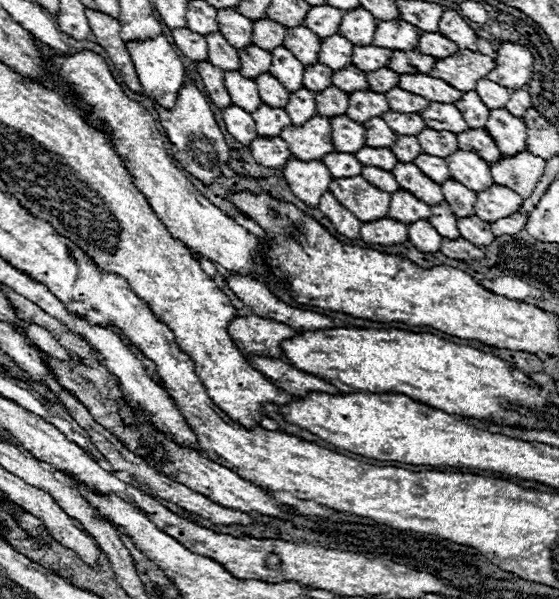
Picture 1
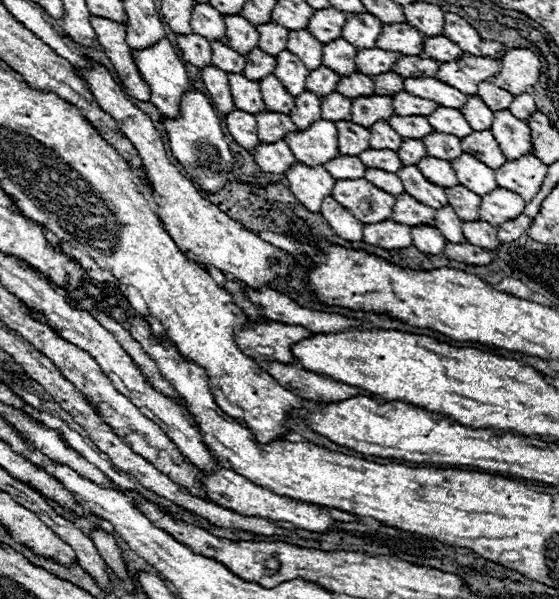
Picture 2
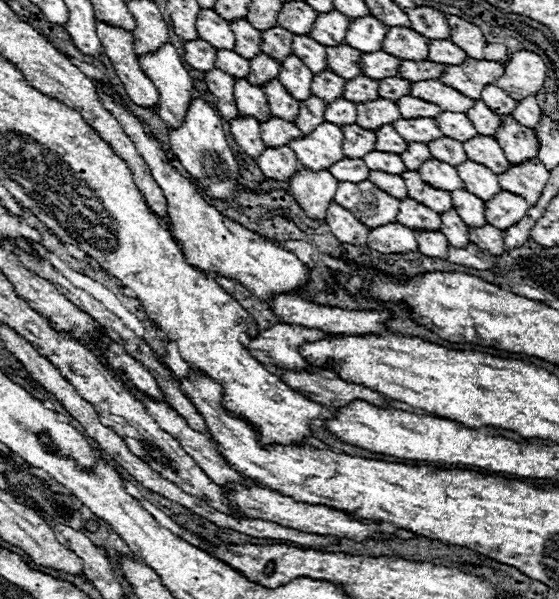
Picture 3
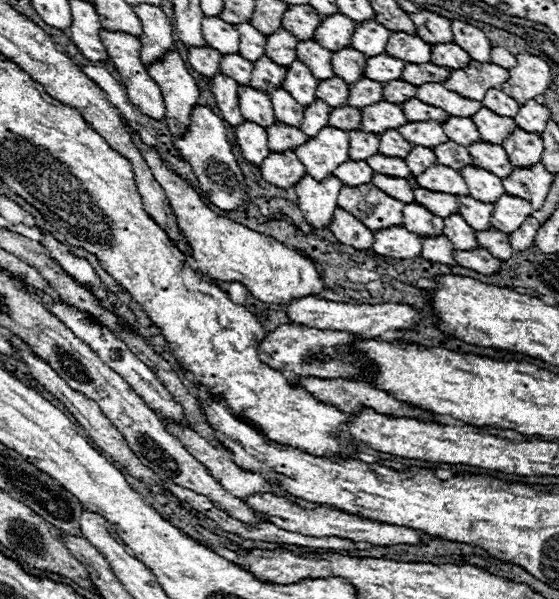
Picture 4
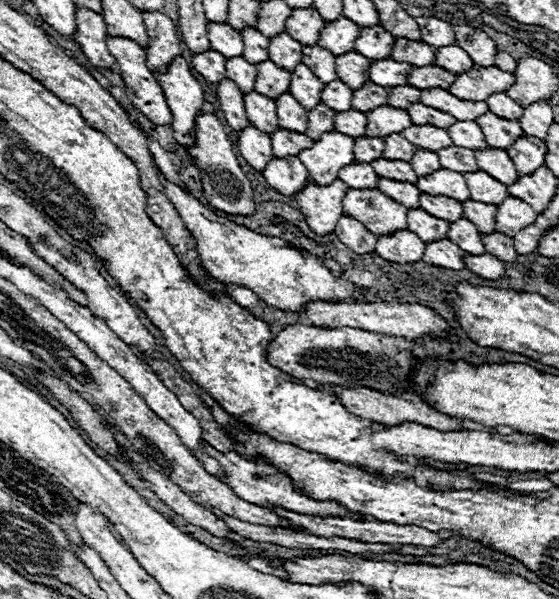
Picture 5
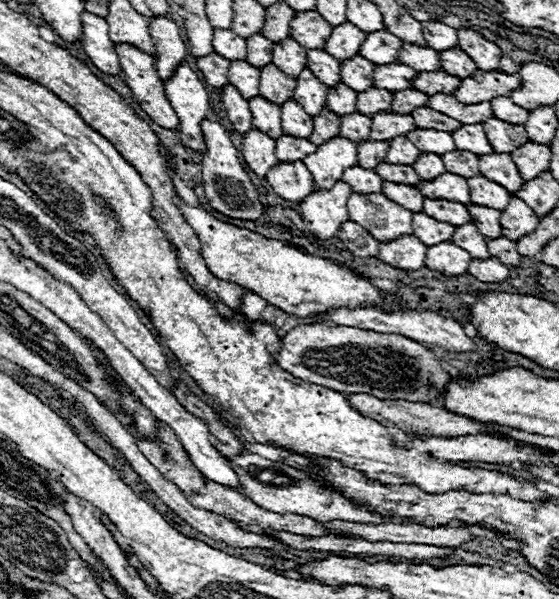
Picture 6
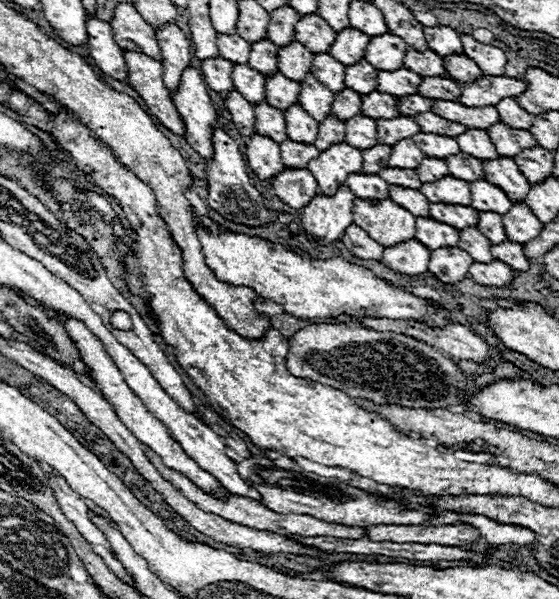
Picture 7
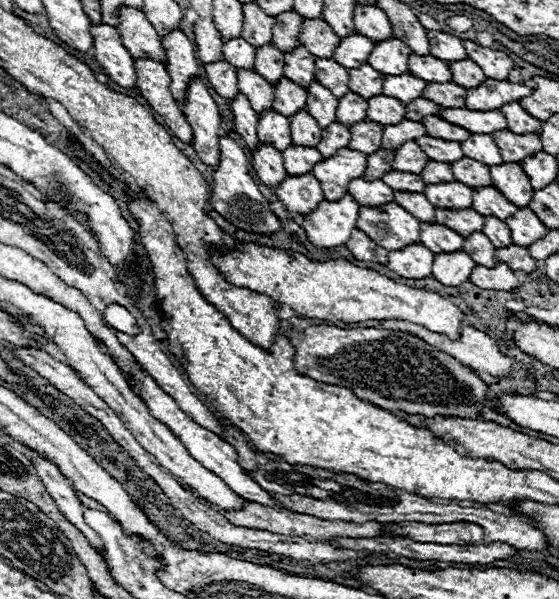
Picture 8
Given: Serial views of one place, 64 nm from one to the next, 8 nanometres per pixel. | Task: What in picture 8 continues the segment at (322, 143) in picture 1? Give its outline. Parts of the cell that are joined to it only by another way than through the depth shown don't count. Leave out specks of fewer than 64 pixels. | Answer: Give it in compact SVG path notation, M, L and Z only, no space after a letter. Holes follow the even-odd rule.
M340 148L330 158L322 158L314 164L312 174L320 180L322 192L326 200L338 200L348 190L348 182L352 178L364 176L366 156L362 152Z

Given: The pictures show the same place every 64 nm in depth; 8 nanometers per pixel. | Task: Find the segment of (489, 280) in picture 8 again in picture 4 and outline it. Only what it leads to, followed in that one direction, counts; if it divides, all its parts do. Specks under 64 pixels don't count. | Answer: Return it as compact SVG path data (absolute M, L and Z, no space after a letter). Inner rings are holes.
M474 248L474 250L454 250L454 260L456 264L464 268L472 268L480 274L494 274L500 268L500 260L494 258L488 250L484 248Z

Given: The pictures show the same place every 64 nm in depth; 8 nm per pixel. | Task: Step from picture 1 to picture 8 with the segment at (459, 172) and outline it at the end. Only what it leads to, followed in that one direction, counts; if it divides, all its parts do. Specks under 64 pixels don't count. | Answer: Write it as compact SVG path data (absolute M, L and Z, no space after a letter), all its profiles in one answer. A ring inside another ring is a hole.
M492 186L474 188L472 208L482 216L498 216L500 220L506 220L508 216L512 216L512 212L516 212L516 206L510 200L506 200L506 196L500 190Z

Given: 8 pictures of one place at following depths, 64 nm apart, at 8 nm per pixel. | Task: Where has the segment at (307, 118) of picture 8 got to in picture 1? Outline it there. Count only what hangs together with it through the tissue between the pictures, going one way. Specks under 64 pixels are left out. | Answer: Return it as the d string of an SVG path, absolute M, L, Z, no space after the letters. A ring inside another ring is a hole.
M268 72L260 74L256 78L256 86L258 86L258 94L260 94L260 100L268 106L274 106L274 108L284 108L284 104L288 102L288 90Z

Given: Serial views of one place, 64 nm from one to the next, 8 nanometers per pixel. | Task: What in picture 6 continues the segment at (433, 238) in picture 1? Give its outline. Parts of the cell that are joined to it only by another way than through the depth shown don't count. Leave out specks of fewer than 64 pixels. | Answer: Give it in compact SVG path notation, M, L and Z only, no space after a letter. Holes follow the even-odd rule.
M436 244L428 246L426 250L426 266L430 270L438 270L446 276L458 276L468 270L470 256L462 248L456 248L456 244Z

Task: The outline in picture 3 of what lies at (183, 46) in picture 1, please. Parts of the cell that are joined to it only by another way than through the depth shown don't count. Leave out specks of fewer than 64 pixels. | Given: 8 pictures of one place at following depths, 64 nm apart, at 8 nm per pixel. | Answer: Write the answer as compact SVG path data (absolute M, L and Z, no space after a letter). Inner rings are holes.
M198 38L198 40L184 40L184 60L200 72L212 70L214 68L214 60L216 60L216 48L210 46L206 40Z

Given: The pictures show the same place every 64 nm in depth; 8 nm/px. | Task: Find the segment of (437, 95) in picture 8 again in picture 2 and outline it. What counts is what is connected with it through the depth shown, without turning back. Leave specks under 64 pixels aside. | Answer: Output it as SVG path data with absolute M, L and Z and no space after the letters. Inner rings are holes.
M398 54L396 64L392 70L400 74L402 78L422 78L422 76L434 76L436 70L440 68L440 62L432 58L422 58L422 56L404 56Z

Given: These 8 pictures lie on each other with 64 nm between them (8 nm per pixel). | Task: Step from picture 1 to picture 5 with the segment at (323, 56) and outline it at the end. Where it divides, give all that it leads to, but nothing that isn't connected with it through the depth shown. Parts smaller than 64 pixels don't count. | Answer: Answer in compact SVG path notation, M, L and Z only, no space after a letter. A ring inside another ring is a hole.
M346 52L336 56L336 74L350 88L360 88L368 80L370 60L360 52Z

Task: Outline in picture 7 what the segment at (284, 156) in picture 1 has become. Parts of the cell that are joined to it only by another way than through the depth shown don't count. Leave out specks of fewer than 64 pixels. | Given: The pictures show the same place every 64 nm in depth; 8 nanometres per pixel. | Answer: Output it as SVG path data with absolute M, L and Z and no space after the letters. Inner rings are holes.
M286 168L270 178L274 194L292 208L304 208L316 194L316 178L306 168Z

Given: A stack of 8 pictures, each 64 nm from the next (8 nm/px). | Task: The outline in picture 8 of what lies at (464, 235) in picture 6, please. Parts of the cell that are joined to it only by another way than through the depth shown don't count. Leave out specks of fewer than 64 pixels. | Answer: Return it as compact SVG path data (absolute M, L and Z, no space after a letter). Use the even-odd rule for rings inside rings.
M472 232L470 236L466 236L462 250L468 252L472 256L472 260L476 264L480 264L480 266L492 268L496 264L496 260L494 260L494 246L482 232Z

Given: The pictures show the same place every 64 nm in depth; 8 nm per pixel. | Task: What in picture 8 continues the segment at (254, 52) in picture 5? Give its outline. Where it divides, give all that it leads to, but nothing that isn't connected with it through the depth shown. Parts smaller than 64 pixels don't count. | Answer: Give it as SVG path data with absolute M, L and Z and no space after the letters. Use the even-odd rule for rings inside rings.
M272 44L258 46L256 56L254 56L254 70L260 72L260 76L264 76L268 82L276 84L276 78L280 78L284 74L282 52Z

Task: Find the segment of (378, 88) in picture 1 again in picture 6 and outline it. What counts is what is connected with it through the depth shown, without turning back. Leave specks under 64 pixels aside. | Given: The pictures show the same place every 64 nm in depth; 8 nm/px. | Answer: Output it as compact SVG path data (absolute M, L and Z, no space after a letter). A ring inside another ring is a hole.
M414 88L392 94L392 110L400 112L400 114L410 114L412 108L426 106L426 102L428 102L428 96L422 92L416 92Z

